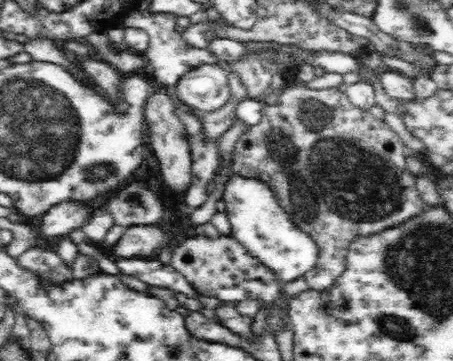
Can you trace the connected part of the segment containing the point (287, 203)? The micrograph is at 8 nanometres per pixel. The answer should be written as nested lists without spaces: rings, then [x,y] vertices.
[[[293,86],[285,89],[286,109],[284,107],[266,108],[263,118],[255,125],[248,128],[236,141],[232,153],[231,171],[236,175],[246,179],[262,180],[274,192],[275,197],[284,206],[284,209],[290,214],[291,220],[294,221],[301,229],[306,231],[315,238],[319,247],[319,260],[316,267],[308,272],[305,276],[306,281],[310,284],[312,290],[327,290],[331,288],[342,275],[346,267],[348,245],[358,237],[358,235],[370,235],[384,231],[390,227],[397,227],[406,223],[406,221],[424,213],[426,207],[424,200],[421,198],[417,178],[414,177],[406,168],[406,158],[404,158],[403,144],[400,137],[382,119],[377,119],[370,113],[369,109],[362,109],[354,105],[346,96],[340,87],[328,87],[328,89],[308,89],[301,86]]]

